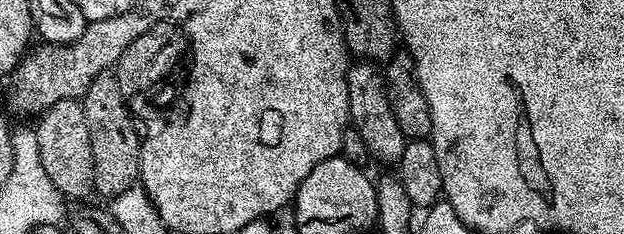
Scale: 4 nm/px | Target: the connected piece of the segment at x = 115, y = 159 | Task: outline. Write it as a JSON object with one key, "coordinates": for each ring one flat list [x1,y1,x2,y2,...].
{"coordinates":[[109,70,98,74,84,91,82,103,86,114,86,130,90,130,90,150,94,158,94,189,107,198,113,198,129,190,140,178,140,163,136,160,137,140,120,107,116,92,116,73]]}

